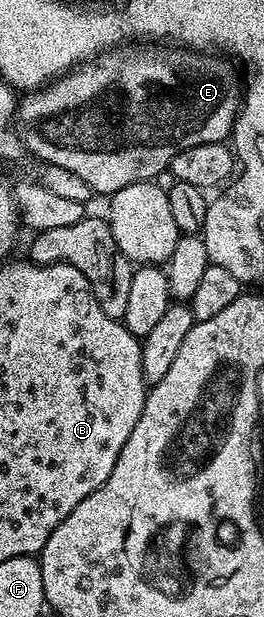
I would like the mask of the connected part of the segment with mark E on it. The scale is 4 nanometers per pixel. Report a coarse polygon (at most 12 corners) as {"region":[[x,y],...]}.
{"region":[[126,45],[23,94],[18,136],[103,197],[231,138],[217,54]]}

